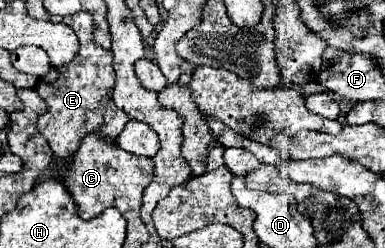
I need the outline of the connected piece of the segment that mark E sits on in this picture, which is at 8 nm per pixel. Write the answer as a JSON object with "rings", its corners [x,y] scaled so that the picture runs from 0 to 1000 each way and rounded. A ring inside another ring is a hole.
{"rings":[[[187,65],[171,73],[166,97],[177,97],[197,129],[208,161],[208,210],[171,266],[135,274],[114,315],[104,315],[104,339],[114,339],[119,355],[99,355],[94,339],[94,371],[104,379],[104,395],[114,395],[125,427],[125,444],[99,476],[99,524],[125,565],[135,613],[151,637],[171,645],[203,605],[213,556],[234,532],[265,532],[275,556],[301,565],[332,476],[296,419],[260,419],[291,371],[286,355],[296,355],[301,298],[291,274],[291,210],[239,169],[239,73]]]}

